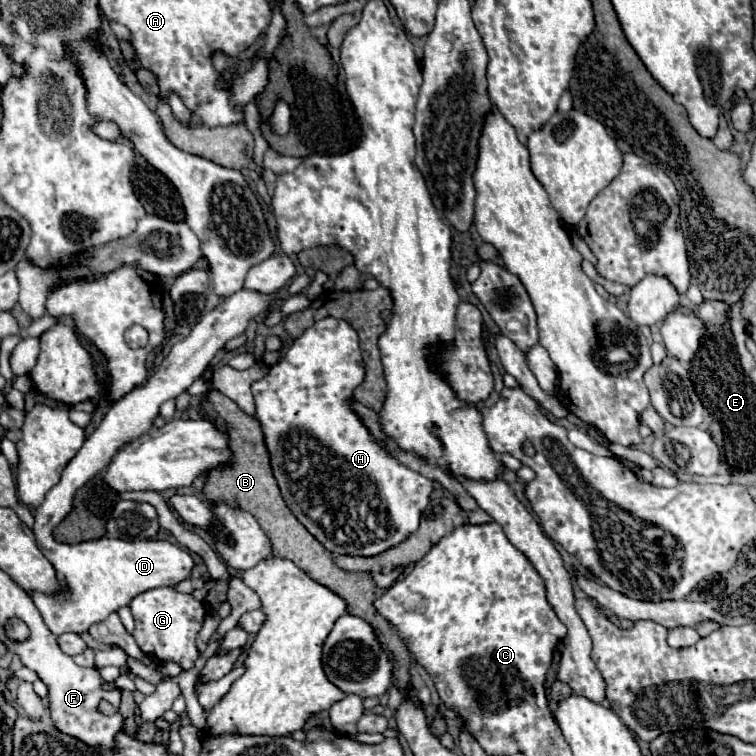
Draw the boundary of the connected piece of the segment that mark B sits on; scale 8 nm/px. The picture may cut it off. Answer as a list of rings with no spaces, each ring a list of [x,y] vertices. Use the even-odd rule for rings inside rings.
[[[211,390],[205,396],[201,412],[203,412],[205,418],[211,416],[213,422],[231,436],[231,450],[233,450],[231,466],[217,468],[217,470],[209,472],[209,476],[205,480],[205,488],[203,488],[203,494],[205,494],[207,502],[209,504],[225,502],[225,504],[231,504],[231,508],[243,508],[243,510],[247,510],[251,516],[255,516],[255,520],[259,522],[259,526],[263,528],[263,532],[271,538],[273,554],[275,556],[291,560],[309,578],[313,578],[315,582],[323,584],[325,588],[329,588],[337,596],[341,596],[347,602],[347,612],[349,614],[367,620],[367,624],[371,624],[371,628],[373,628],[379,644],[383,644],[383,650],[387,652],[387,656],[389,656],[389,660],[393,664],[393,684],[401,690],[403,698],[407,698],[409,690],[411,690],[411,678],[409,678],[411,656],[409,656],[403,640],[395,634],[395,630],[373,608],[373,600],[379,598],[381,590],[379,588],[369,588],[369,586],[375,586],[375,582],[371,580],[371,576],[365,574],[365,572],[357,572],[355,574],[355,572],[341,570],[333,562],[333,554],[327,552],[303,528],[303,524],[299,524],[299,520],[287,508],[287,504],[285,504],[285,500],[283,500],[283,496],[279,492],[279,486],[275,484],[273,472],[271,472],[269,452],[267,452],[267,446],[265,446],[265,436],[263,436],[261,424],[253,416],[245,414],[233,400],[229,400],[225,394],[221,394],[217,390]]]

